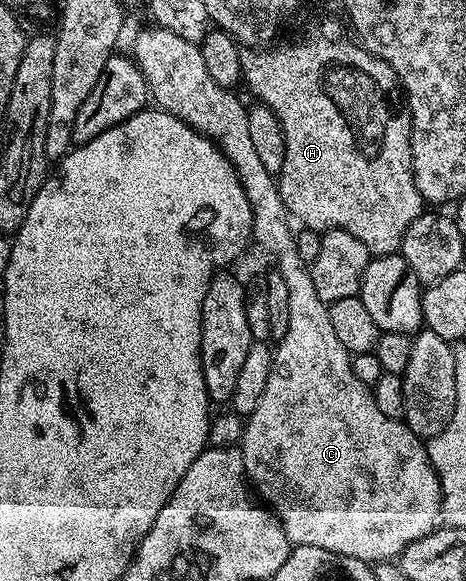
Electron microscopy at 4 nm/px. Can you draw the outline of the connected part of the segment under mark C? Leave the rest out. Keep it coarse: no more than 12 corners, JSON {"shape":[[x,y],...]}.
{"shape":[[195,42],[132,56],[232,162],[288,331],[240,448],[291,546],[396,559],[444,521],[423,438],[352,371],[247,106]]}

